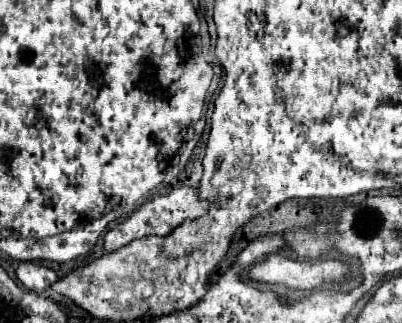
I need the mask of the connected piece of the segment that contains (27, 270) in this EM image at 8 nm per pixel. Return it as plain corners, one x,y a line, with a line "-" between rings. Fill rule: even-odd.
20,262
20,266
16,268
16,278
30,292
44,292
58,280
52,268
36,264
36,262

